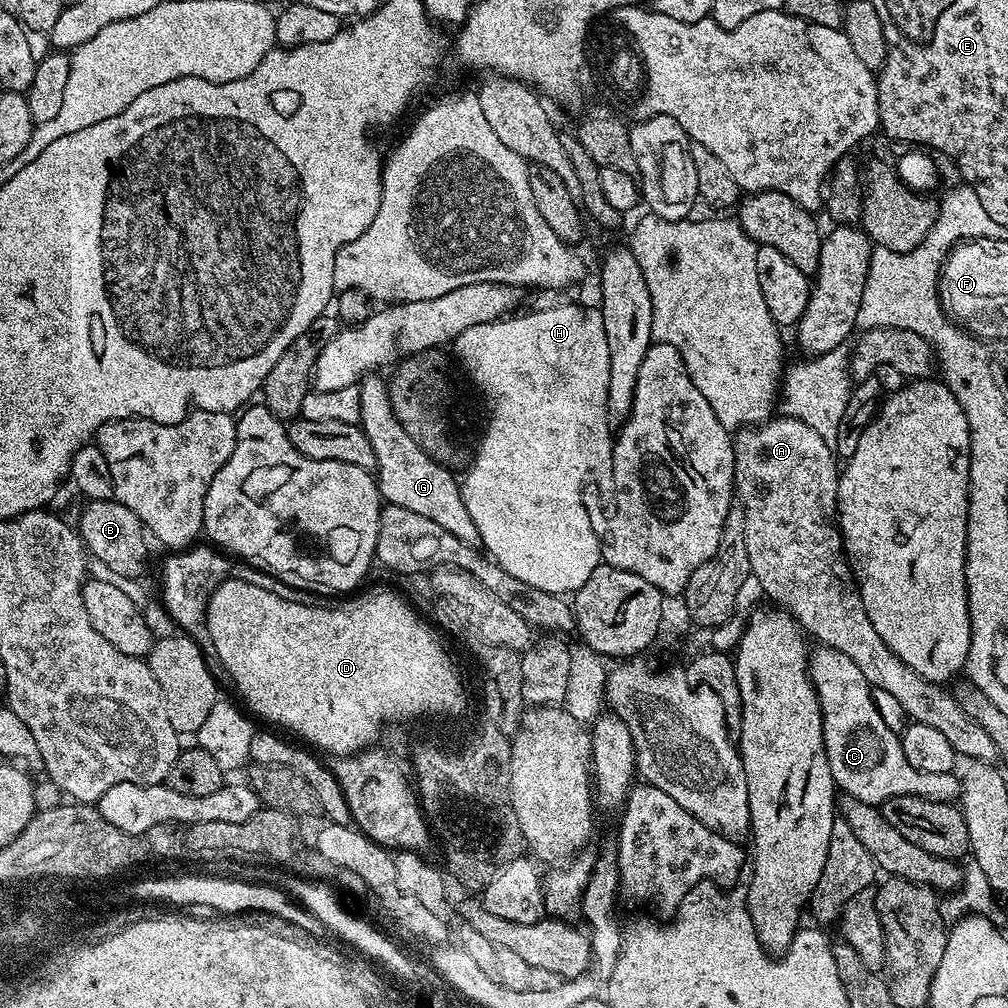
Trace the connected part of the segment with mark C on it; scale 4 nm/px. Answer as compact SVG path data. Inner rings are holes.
M825 646L817 649L807 657L806 667L820 704L824 756L837 789L843 795L877 806L890 798L914 795L955 801L960 795L960 782L952 772L927 776L906 762L899 735L882 722L878 706L874 706L873 687L864 683L862 670L838 650Z

